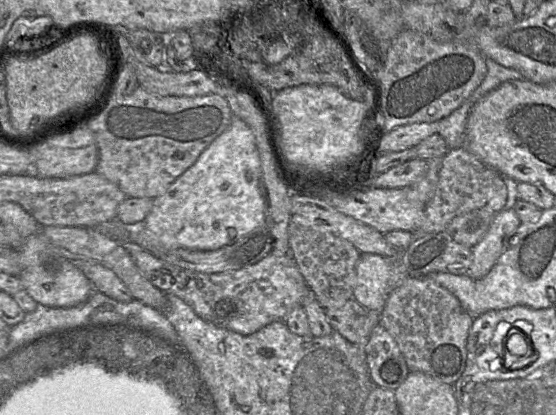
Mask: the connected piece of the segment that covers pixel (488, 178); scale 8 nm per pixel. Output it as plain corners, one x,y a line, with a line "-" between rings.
466,148
450,149
442,159
442,166
439,172
439,179
435,193
425,205
423,223
419,227
418,232
411,233
418,236
444,231
454,217
477,209
487,209
495,213
500,212
506,204
507,195
508,191
506,184
497,171
484,164

